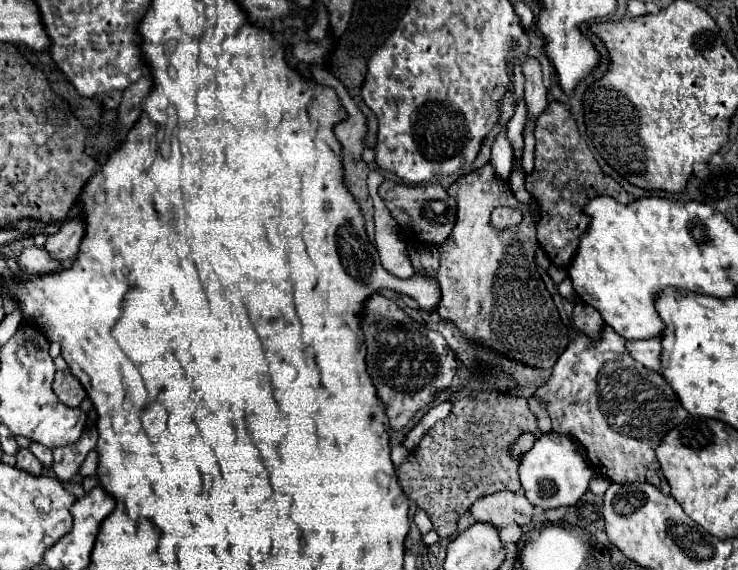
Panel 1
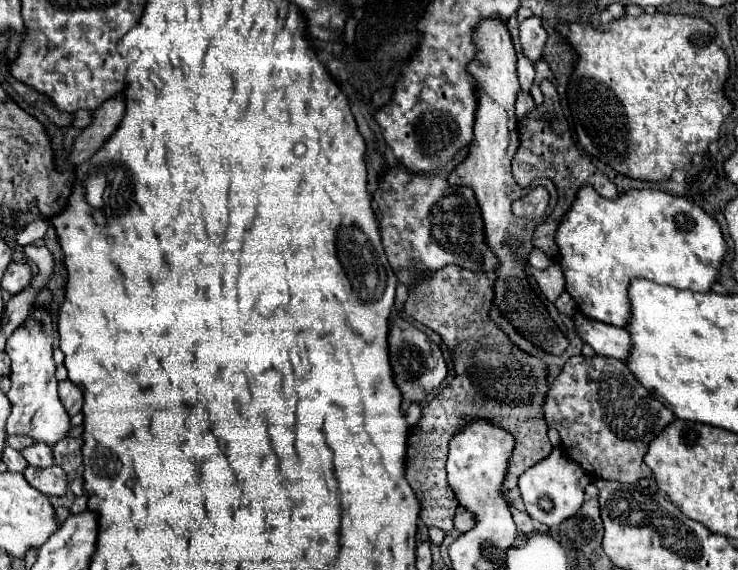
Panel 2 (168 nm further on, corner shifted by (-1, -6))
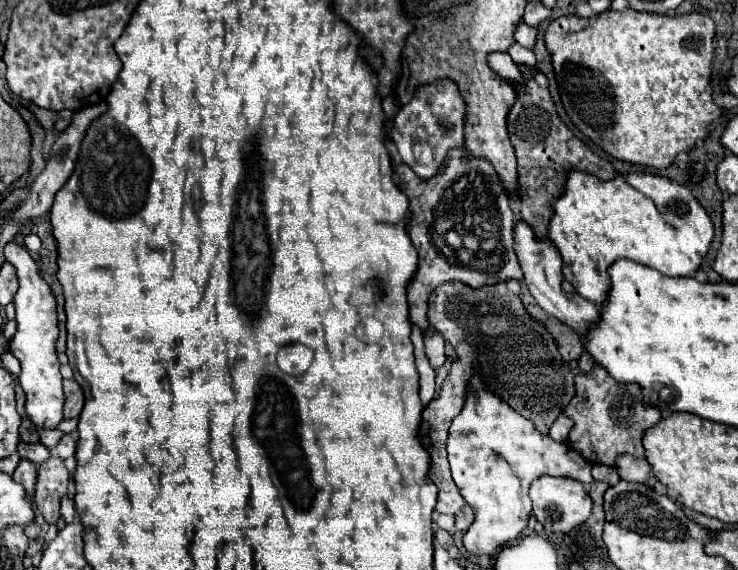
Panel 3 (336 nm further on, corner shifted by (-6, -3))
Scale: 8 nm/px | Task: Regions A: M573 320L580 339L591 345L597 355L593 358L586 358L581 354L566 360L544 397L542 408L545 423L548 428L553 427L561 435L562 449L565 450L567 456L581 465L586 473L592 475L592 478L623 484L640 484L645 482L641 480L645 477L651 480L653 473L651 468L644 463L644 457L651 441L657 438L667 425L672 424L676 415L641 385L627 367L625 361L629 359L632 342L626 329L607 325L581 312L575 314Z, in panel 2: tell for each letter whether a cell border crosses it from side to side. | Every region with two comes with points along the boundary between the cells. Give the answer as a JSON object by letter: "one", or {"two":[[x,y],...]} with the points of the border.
{"A":{"two":[[597,355],[606,355],[624,362]]}}

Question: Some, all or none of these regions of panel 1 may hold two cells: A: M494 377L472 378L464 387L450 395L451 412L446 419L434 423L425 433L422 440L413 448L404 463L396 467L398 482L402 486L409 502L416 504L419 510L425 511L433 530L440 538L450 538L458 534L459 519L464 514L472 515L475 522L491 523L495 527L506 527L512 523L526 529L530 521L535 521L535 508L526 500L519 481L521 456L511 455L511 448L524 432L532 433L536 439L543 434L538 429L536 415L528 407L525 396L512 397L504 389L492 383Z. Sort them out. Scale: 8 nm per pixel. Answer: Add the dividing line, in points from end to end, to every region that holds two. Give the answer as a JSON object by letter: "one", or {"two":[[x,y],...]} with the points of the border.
{"A":{"two":[[523,493],[500,490],[486,494],[479,497],[467,509],[467,513]]}}

